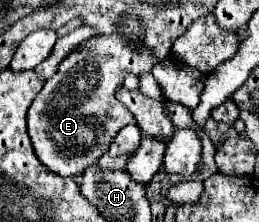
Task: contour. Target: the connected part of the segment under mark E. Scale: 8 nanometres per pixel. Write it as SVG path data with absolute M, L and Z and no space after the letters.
M129 16L125 36L95 36L83 42L59 64L55 76L51 76L43 90L35 96L27 112L27 132L39 162L47 170L59 176L75 178L107 152L111 140L123 126L135 124L131 112L127 112L127 108L113 94L117 86L123 84L123 76L127 72L135 72L139 76L143 72L151 72L157 64L151 50L131 50L129 40L131 36L139 40L139 30L141 22Z

